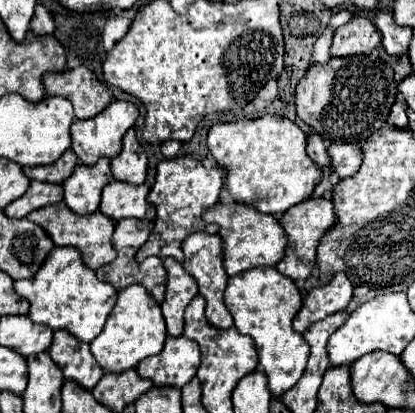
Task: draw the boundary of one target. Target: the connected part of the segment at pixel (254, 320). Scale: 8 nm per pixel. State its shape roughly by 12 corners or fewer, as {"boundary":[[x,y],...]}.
{"boundary":[[275,268],[231,276],[225,306],[253,338],[273,396],[301,378],[309,344],[291,322],[295,282]]}

